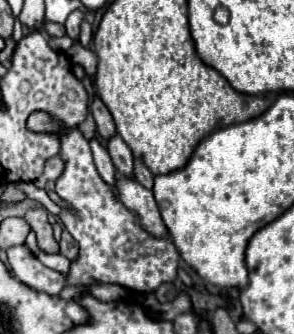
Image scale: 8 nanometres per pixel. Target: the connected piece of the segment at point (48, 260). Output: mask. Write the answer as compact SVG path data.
M31 232L29 234L29 240L27 240L27 244L25 244L45 266L49 266L49 268L57 268L57 272L65 272L65 268L69 268L69 260L65 256L61 256L61 254L47 254L47 252L43 252L39 246L37 246L37 240L35 240L35 234Z

